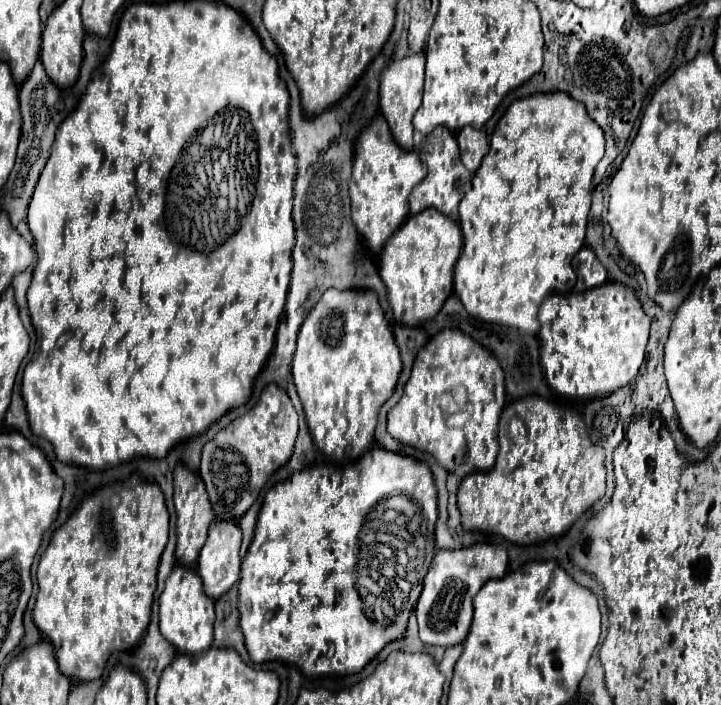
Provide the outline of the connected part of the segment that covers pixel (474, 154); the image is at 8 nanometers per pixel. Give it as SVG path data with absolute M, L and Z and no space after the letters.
M467 125L457 132L456 139L466 169L470 173L474 173L489 149L488 135L484 130L478 130Z

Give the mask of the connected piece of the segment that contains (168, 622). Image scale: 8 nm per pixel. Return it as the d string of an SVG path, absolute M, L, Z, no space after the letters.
M174 565L160 595L160 631L182 653L200 653L212 645L214 599L204 593L202 579L194 567Z

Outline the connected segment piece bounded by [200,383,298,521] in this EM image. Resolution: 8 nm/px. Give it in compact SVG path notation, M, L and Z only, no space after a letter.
M268 383L258 403L246 415L234 419L204 445L200 475L218 519L238 521L248 511L262 491L268 475L288 463L296 435L298 415L290 397L280 385Z

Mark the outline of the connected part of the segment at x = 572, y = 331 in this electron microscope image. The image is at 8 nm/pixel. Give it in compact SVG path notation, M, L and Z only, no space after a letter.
M608 281L604 285L586 289L582 293L548 295L540 305L540 355L548 385L552 391L568 397L596 399L610 395L620 387L626 387L636 375L646 357L646 343L650 331L650 319L642 311L642 305L634 291L622 283Z

